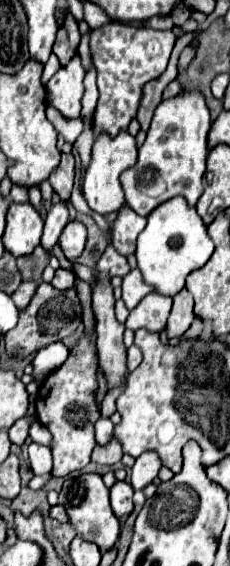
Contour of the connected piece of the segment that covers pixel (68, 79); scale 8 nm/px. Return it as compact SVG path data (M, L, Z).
M75 56L47 84L47 102L53 108L57 108L63 118L79 118L83 76L85 76L85 70L81 66L79 56Z

